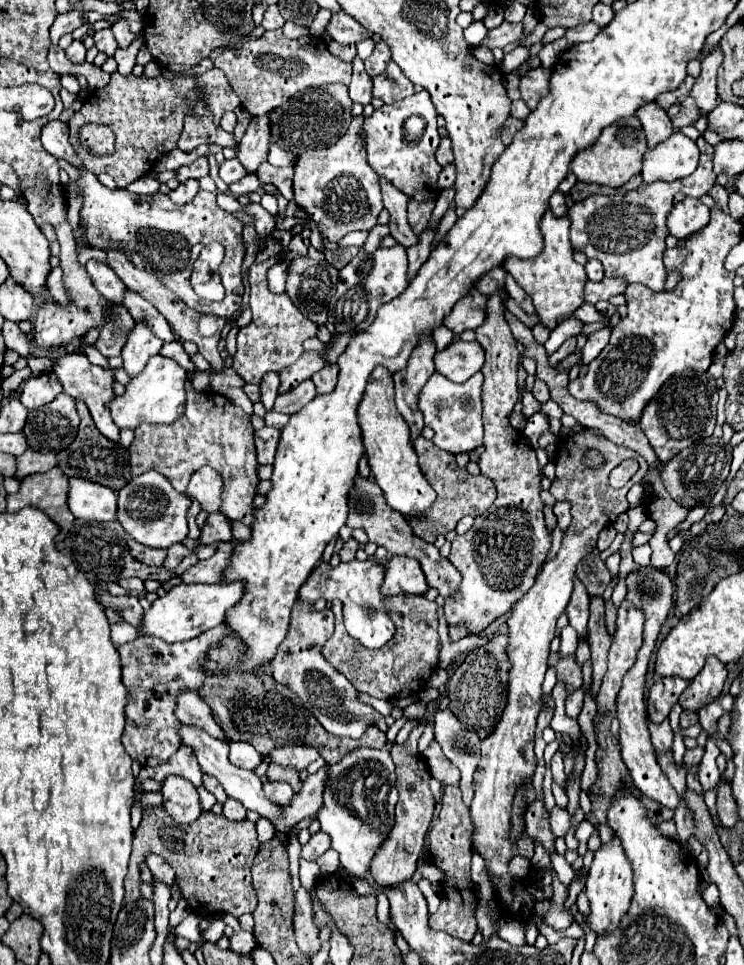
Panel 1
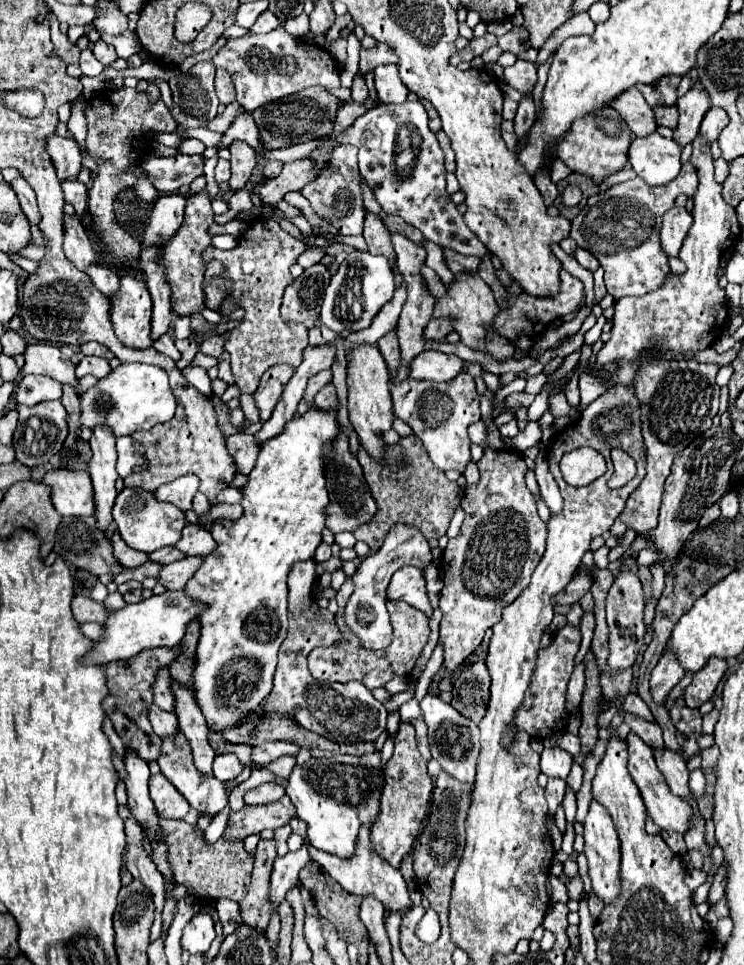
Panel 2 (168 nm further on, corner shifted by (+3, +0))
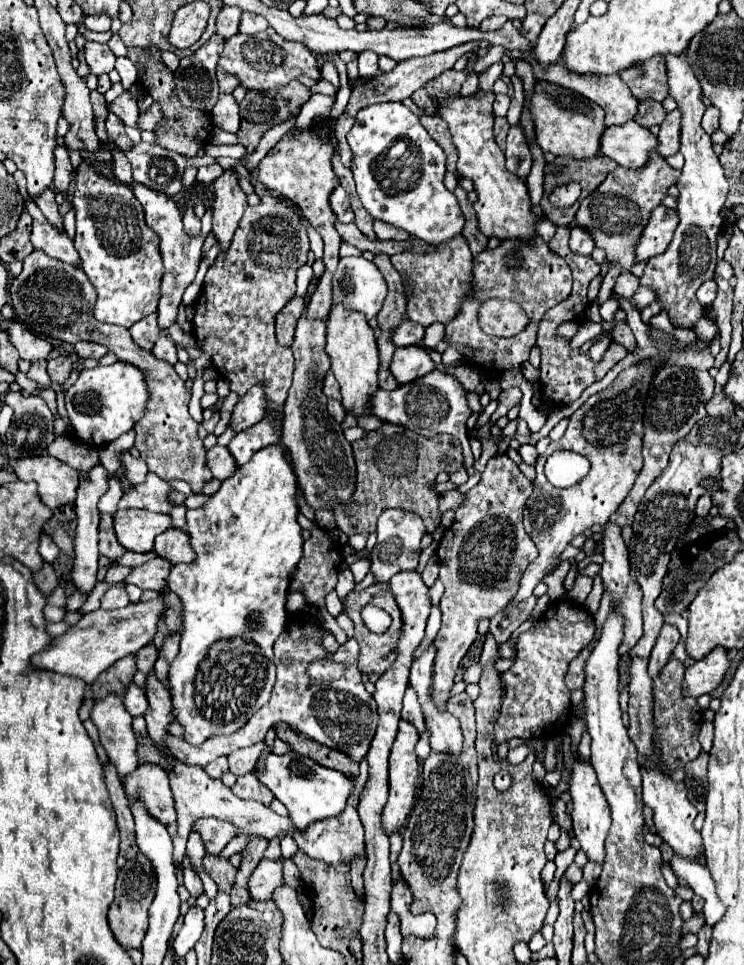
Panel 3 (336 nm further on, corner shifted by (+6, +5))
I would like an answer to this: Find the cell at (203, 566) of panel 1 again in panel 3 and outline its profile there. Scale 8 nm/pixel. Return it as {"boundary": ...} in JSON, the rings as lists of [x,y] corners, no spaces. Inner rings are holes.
{"boundary":[[[155,557],[155,559],[151,559],[139,567],[133,567],[131,573],[125,577],[125,583],[133,583],[141,589],[161,591],[167,585],[169,571],[171,571],[171,563]]]}

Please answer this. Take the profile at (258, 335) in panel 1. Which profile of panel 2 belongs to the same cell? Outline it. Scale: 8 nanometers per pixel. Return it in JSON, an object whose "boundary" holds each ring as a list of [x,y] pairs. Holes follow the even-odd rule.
{"boundary":[[[256,218],[238,240],[238,246],[232,250],[222,250],[218,256],[218,260],[224,262],[226,272],[216,276],[212,284],[204,290],[206,306],[218,310],[222,298],[226,294],[232,294],[236,306],[244,308],[244,318],[240,326],[230,330],[224,346],[230,352],[234,382],[240,386],[242,394],[252,394],[258,388],[262,374],[270,366],[298,366],[302,362],[302,350],[308,346],[308,328],[298,322],[284,322],[280,316],[280,306],[284,288],[294,280],[288,268],[304,250],[304,242],[282,230],[278,222]]]}

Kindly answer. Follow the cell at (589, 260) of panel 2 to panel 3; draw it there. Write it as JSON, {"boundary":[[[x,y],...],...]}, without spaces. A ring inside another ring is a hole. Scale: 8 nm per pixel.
{"boundary":[[[575,225],[571,229],[569,247],[579,255],[591,255],[591,251],[595,249],[595,241],[593,241],[591,233],[587,233],[587,229],[579,229],[579,225]]]}

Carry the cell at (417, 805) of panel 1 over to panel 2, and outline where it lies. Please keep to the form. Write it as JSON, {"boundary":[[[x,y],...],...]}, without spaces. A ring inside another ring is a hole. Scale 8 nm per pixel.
{"boundary":[[[402,722],[398,734],[394,736],[394,754],[386,762],[386,784],[382,792],[382,816],[372,826],[370,842],[376,854],[386,860],[390,866],[400,868],[400,862],[406,854],[412,852],[412,846],[420,834],[420,824],[428,812],[432,796],[432,778],[426,772],[426,760],[416,748],[416,734],[410,722]]]}

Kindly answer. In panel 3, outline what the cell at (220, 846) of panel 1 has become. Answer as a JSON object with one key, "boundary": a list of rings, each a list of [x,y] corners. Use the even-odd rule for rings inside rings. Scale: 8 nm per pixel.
{"boundary":[[[205,855],[205,869],[213,877],[213,881],[217,883],[217,887],[221,891],[231,889],[233,881],[235,881],[237,867],[233,867],[229,863],[229,859],[221,859],[221,857],[215,857],[215,855]]]}

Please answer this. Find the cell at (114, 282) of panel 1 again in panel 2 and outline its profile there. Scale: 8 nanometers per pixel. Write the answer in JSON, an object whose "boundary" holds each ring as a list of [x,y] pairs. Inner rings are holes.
{"boundary":[[[66,216],[66,240],[64,240],[64,252],[66,258],[78,268],[86,270],[86,266],[92,266],[98,262],[98,252],[92,246],[92,242],[86,236],[86,230],[78,218]]]}

